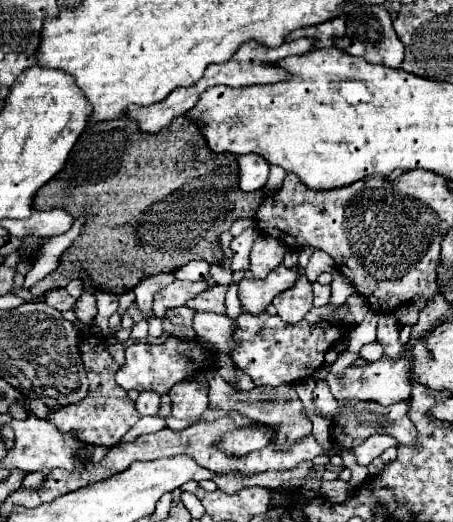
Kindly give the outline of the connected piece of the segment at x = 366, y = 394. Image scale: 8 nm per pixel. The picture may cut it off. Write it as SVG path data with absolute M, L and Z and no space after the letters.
M401 354L399 358L391 360L387 356L383 356L377 362L367 364L365 368L347 368L341 376L337 374L327 374L325 382L331 388L331 394L339 400L339 406L345 404L345 400L359 402L359 400L375 400L383 406L389 406L397 400L409 400L411 398L411 386L409 386L409 362L405 360L405 356Z

